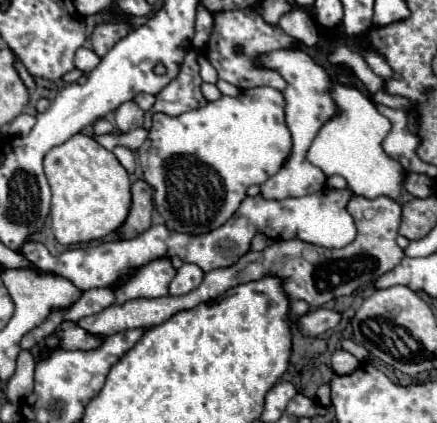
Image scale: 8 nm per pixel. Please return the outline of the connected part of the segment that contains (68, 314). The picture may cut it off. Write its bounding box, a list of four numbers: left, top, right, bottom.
[21,288,115,350]

